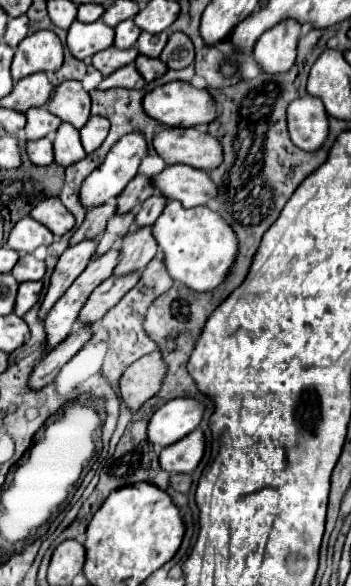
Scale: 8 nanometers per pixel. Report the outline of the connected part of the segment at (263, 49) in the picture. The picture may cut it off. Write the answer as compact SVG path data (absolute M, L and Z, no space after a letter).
M286 18L266 30L254 44L254 58L268 74L290 70L296 60L296 44L300 38L300 22Z

